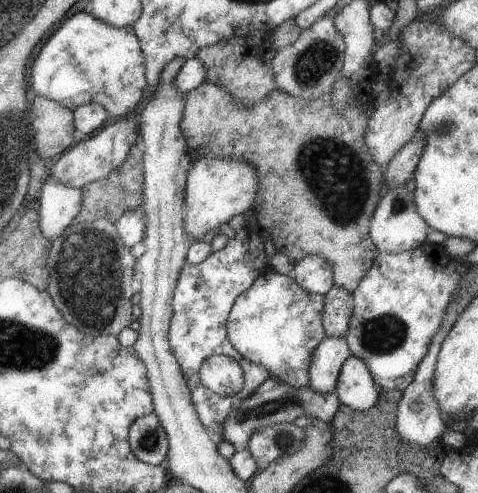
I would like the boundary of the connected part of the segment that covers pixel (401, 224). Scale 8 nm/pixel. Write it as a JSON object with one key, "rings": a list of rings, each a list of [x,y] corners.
{"rings":[[[400,186],[384,190],[373,216],[370,218],[369,234],[380,254],[382,252],[399,254],[416,249],[426,243],[428,226],[424,218],[420,217],[417,212],[412,193],[408,192],[406,186]]]}

